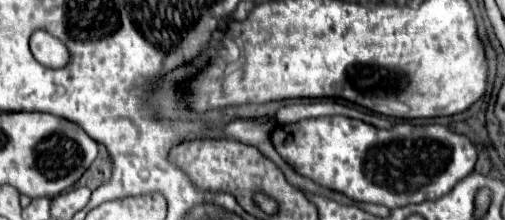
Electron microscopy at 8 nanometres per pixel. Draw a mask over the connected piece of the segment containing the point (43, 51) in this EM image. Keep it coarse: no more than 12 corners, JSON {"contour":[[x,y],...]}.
{"contour":[[42,29],[30,37],[30,51],[42,65],[70,63],[68,47]]}

